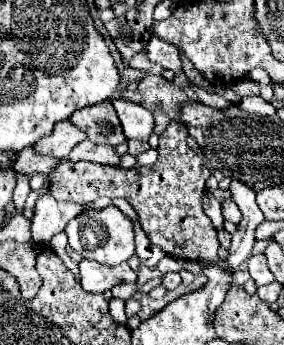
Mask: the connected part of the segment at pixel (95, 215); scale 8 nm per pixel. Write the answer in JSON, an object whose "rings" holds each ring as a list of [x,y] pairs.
{"rings":[[[113,204],[103,210],[87,210],[75,220],[71,220],[65,228],[65,234],[69,238],[69,246],[79,252],[83,258],[95,260],[99,264],[117,266],[121,262],[127,262],[135,254],[135,234],[131,220]]]}

